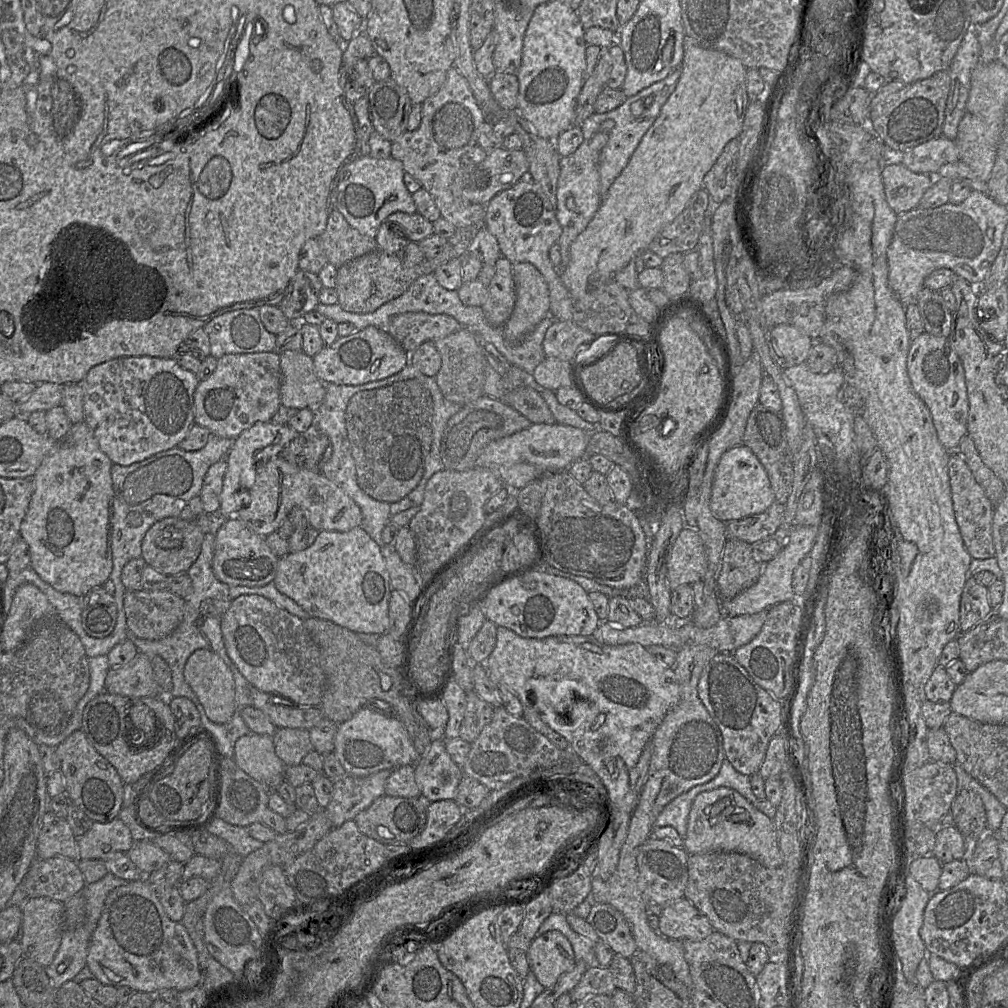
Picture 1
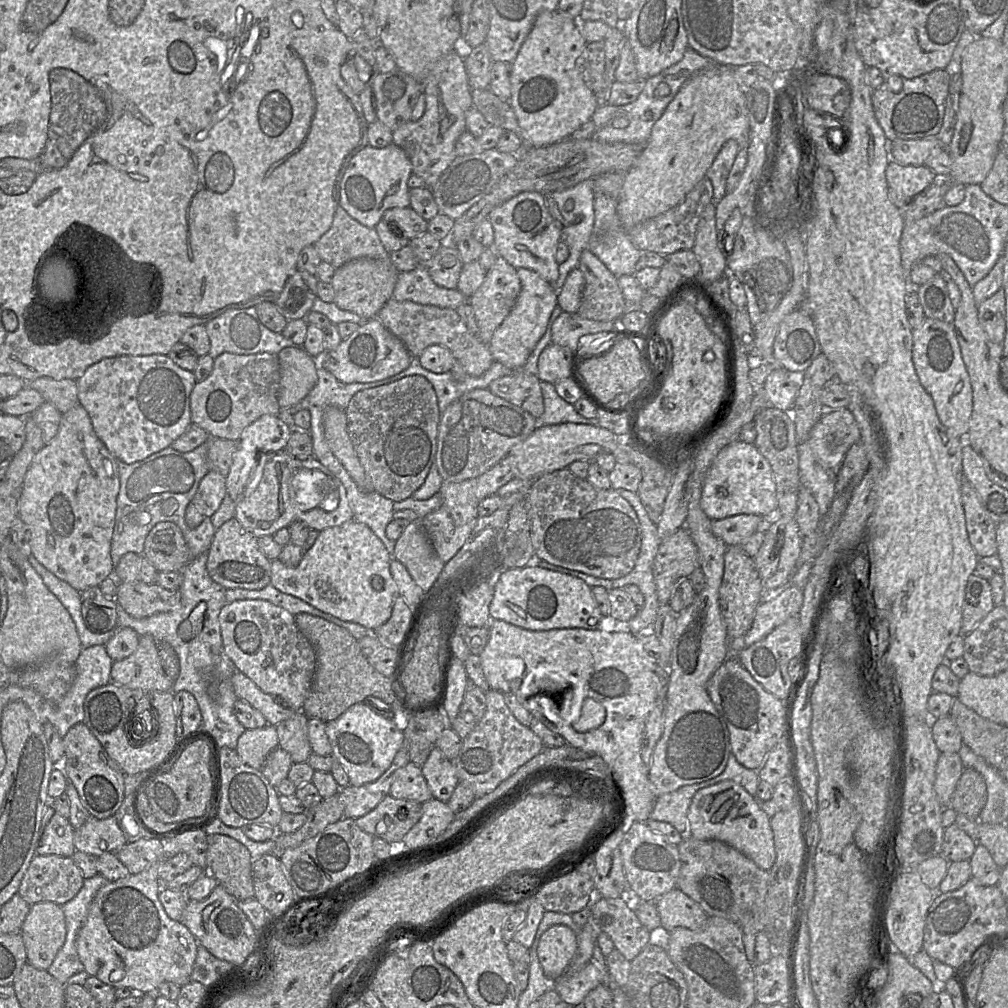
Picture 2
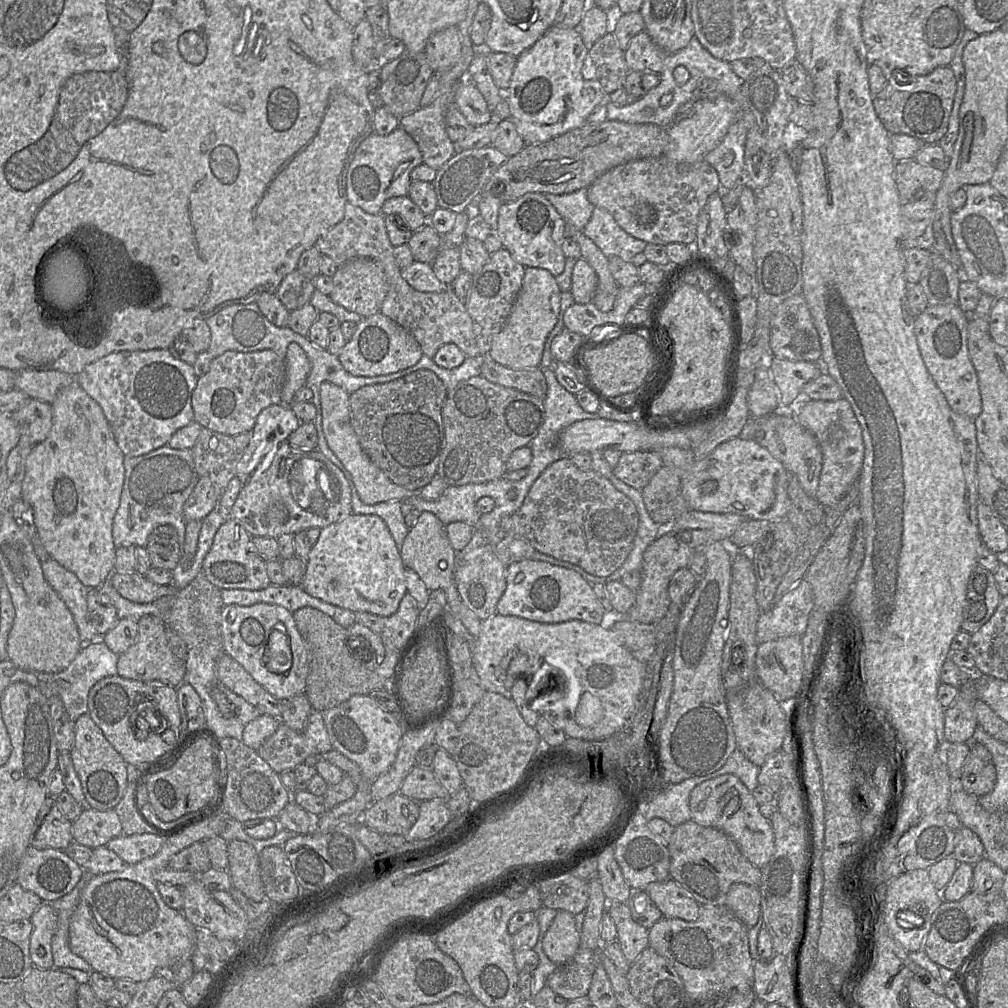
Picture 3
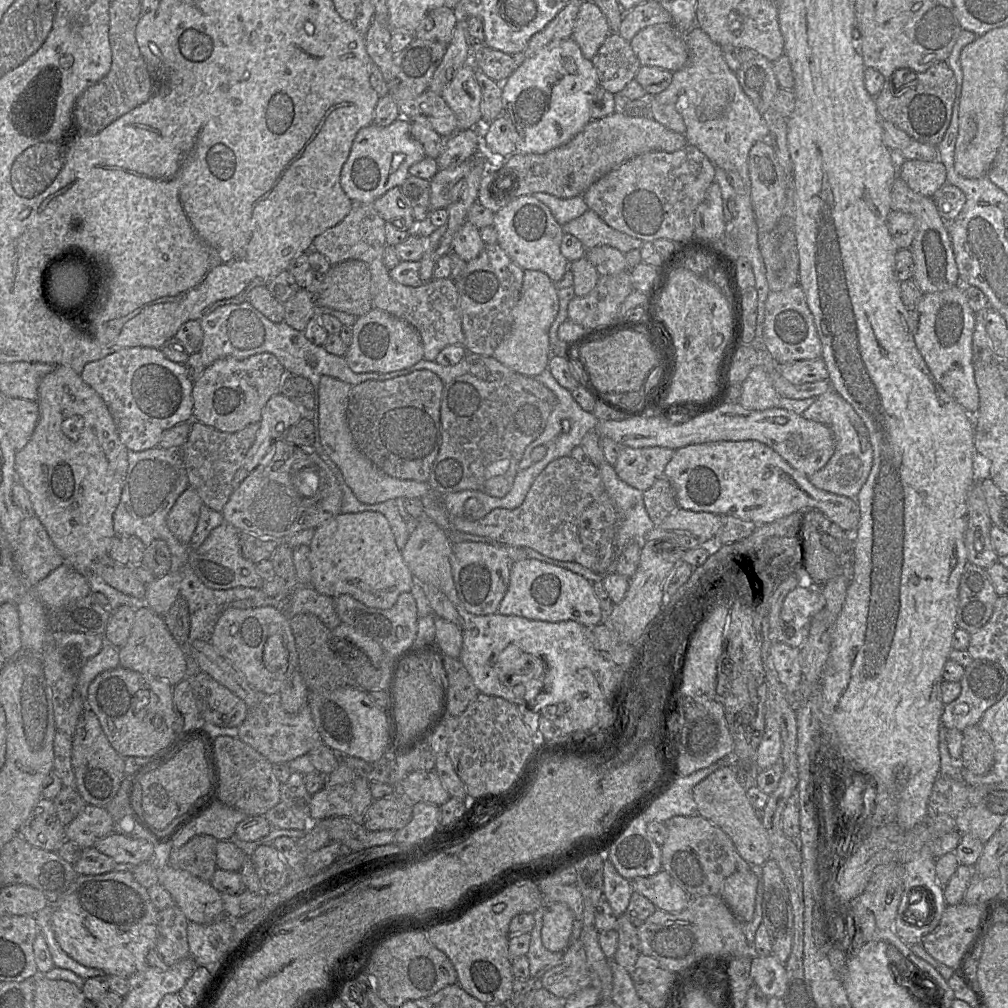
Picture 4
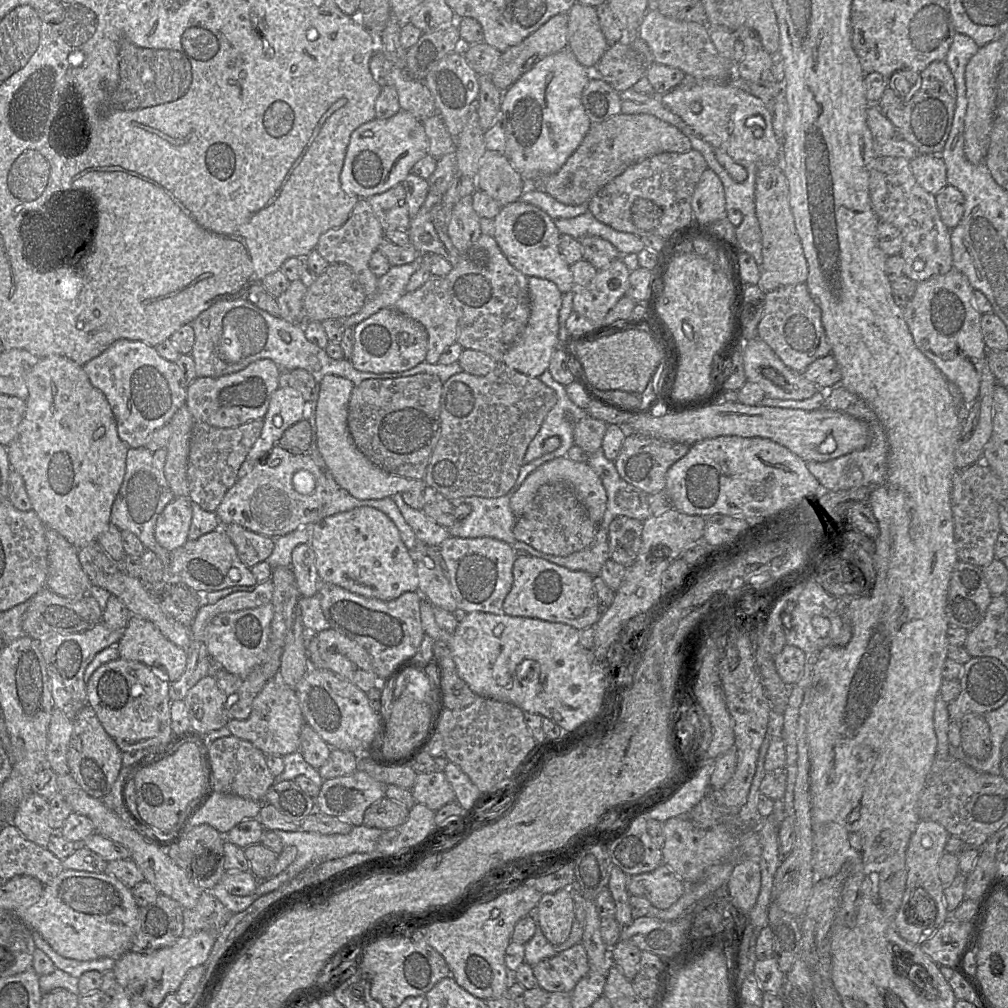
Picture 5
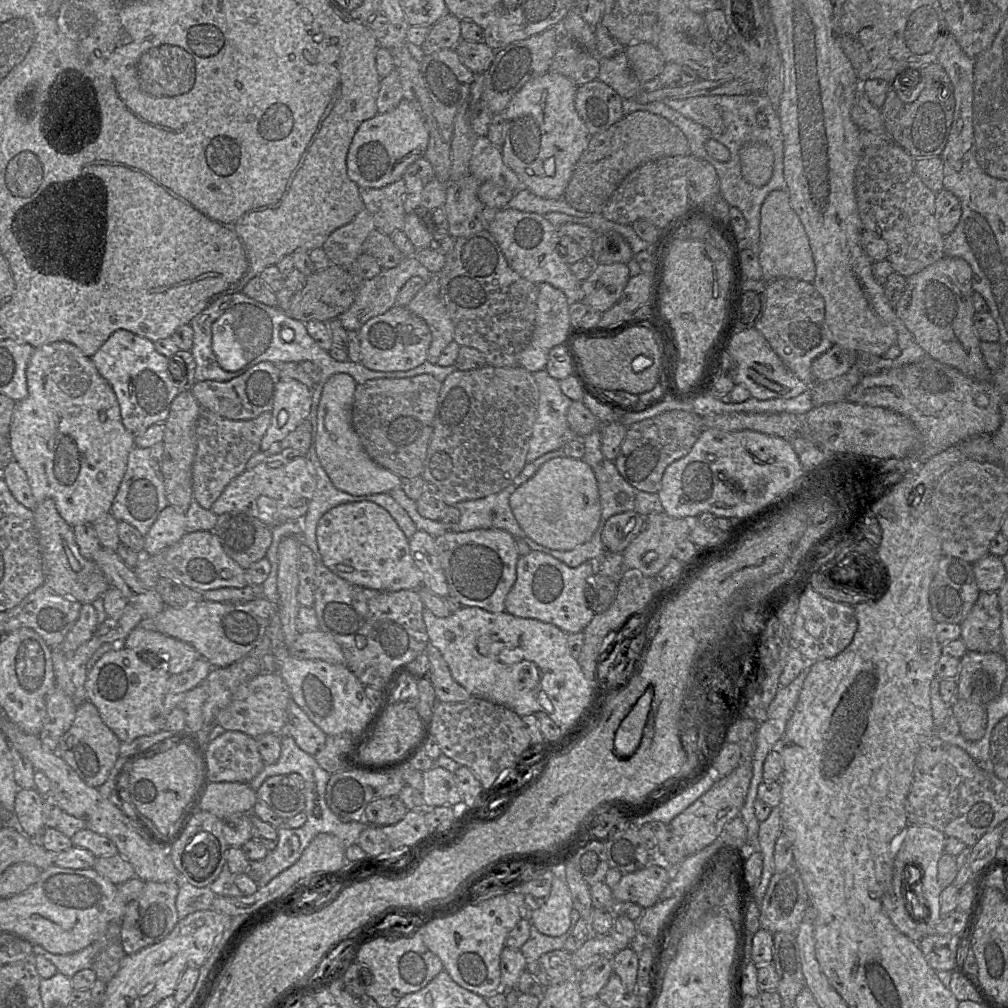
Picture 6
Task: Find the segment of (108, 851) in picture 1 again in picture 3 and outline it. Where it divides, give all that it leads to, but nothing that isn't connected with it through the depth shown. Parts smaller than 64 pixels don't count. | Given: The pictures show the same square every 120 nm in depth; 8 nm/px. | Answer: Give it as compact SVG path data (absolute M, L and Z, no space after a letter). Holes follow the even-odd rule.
M84 808L72 822L72 841L95 849L122 835L122 827L115 810L98 811Z

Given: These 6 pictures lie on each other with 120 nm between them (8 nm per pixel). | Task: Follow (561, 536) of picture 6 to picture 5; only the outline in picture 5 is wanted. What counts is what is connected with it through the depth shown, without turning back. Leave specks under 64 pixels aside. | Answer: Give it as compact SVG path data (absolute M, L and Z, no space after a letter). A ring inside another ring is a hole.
M567 456L545 462L526 477L510 499L510 508L515 516L519 517L524 513L525 508L532 501L540 486L552 481L568 483L586 509L590 520L597 526L601 524L607 504L607 494L601 479L588 463L573 461Z

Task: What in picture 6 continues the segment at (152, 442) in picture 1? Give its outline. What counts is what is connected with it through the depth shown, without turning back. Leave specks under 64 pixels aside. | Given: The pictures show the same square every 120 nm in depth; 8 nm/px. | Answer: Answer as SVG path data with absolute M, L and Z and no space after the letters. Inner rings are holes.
M119 329L90 359L111 385L119 403L123 425L130 433L141 435L151 425L166 421L170 405L182 392L182 385L173 380L169 359L156 351L153 341Z

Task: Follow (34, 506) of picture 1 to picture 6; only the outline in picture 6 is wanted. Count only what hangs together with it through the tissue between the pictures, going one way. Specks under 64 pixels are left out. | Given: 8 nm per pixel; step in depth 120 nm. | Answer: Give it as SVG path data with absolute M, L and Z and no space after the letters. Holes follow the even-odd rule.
M56 341L34 349L27 370L28 396L15 404L9 431L13 460L25 471L38 503L50 498L72 528L94 524L111 513L113 500L127 468L135 436L123 425L117 397L92 360L75 345Z

